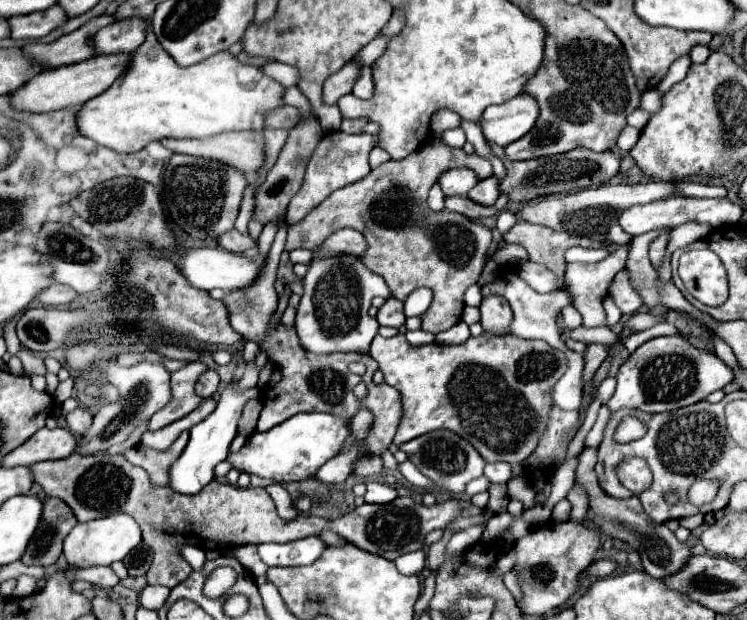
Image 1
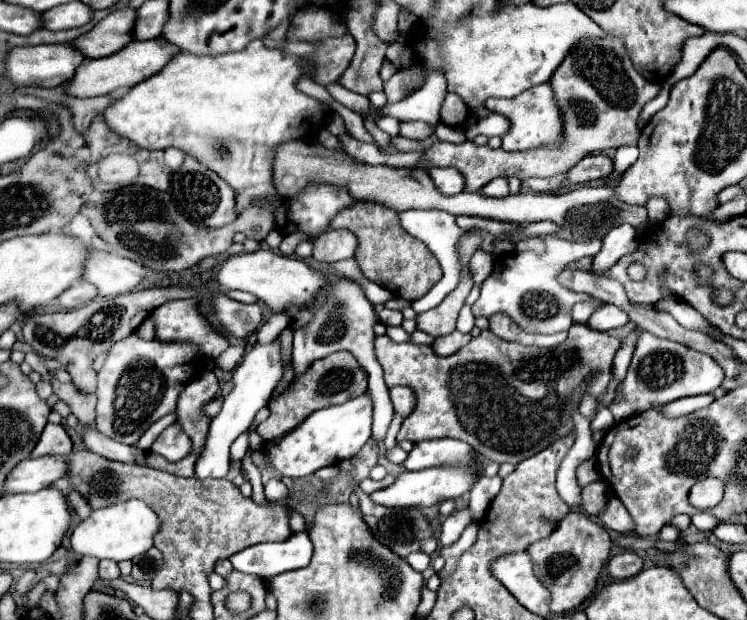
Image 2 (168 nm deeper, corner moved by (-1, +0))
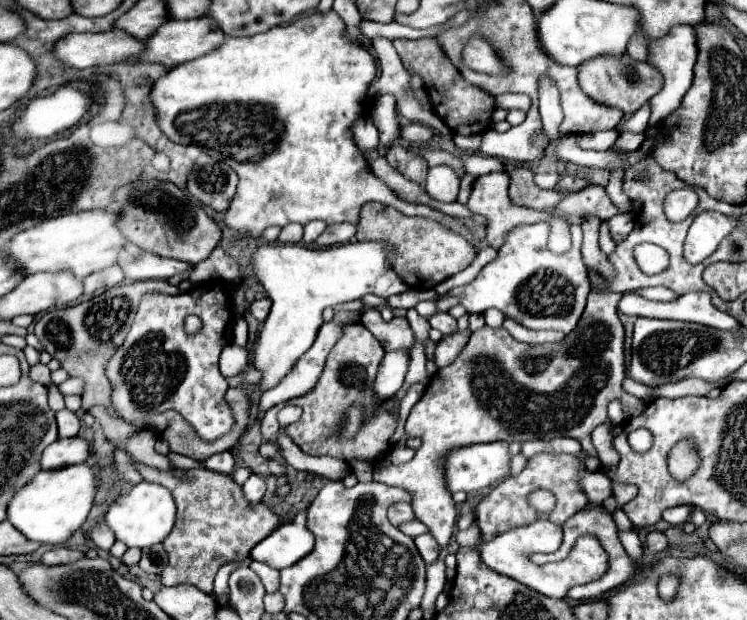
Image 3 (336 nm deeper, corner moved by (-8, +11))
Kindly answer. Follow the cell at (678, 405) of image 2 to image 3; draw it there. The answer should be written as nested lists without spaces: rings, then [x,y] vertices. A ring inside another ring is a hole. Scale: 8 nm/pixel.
[[[626,374],[624,382],[622,382],[622,388],[624,388],[624,392],[628,392],[628,394],[632,394],[632,396],[636,396],[636,398],[642,398],[644,402],[650,402],[652,392],[654,392],[654,388],[650,388],[650,386],[644,386],[644,384],[636,382],[630,374]]]

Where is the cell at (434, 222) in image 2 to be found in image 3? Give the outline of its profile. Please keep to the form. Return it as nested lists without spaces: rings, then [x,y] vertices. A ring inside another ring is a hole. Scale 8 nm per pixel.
[[[330,10],[326,14],[314,14],[314,16],[306,16],[294,24],[288,24],[288,26],[274,26],[270,28],[268,32],[262,32],[262,34],[256,34],[256,36],[248,36],[248,38],[226,38],[226,42],[220,46],[220,48],[214,48],[214,52],[208,52],[206,56],[200,56],[200,58],[194,58],[186,64],[178,64],[174,66],[172,70],[168,70],[164,76],[160,76],[152,90],[150,90],[150,104],[154,106],[154,112],[156,112],[156,124],[158,128],[168,136],[168,140],[176,142],[176,144],[194,144],[198,148],[202,148],[208,156],[212,158],[222,158],[224,164],[228,164],[236,174],[238,174],[238,188],[236,188],[236,196],[226,212],[226,218],[224,222],[238,230],[238,232],[250,232],[254,236],[260,236],[268,226],[286,226],[286,224],[292,224],[292,222],[298,222],[298,224],[308,224],[312,220],[324,220],[326,224],[338,224],[338,222],[350,222],[350,224],[358,224],[358,212],[360,212],[360,206],[364,202],[382,202],[382,204],[388,204],[388,206],[394,206],[396,210],[400,210],[402,214],[406,216],[422,216],[422,218],[430,218],[438,224],[442,224],[444,228],[450,228],[450,232],[458,232],[458,236],[466,236],[470,240],[470,244],[474,246],[474,236],[472,232],[458,220],[458,218],[452,218],[452,216],[446,216],[430,206],[422,206],[422,204],[414,204],[414,202],[406,202],[402,200],[392,188],[388,188],[380,178],[376,178],[370,170],[370,166],[366,164],[362,152],[358,150],[358,146],[352,142],[352,122],[362,116],[366,112],[366,92],[368,92],[368,86],[376,74],[376,64],[374,64],[374,58],[372,54],[368,54],[362,46],[358,44],[352,44],[352,42],[346,42],[342,38],[342,32],[344,32],[344,22],[342,18]]]

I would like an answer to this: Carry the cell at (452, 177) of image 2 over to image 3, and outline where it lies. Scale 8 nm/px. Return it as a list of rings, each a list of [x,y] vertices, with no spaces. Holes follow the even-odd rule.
[[[440,164],[440,166],[430,168],[428,178],[426,178],[426,192],[432,198],[454,202],[458,196],[458,186],[460,186],[460,178],[450,166]]]

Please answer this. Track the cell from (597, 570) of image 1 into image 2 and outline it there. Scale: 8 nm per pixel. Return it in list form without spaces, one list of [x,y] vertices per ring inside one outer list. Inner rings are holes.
[[[625,551],[625,553],[615,555],[615,557],[609,559],[607,571],[609,571],[611,577],[615,577],[615,579],[627,579],[627,577],[637,575],[643,565],[645,565],[645,559],[643,559],[643,557],[639,557],[639,555],[633,553],[633,551]]]

